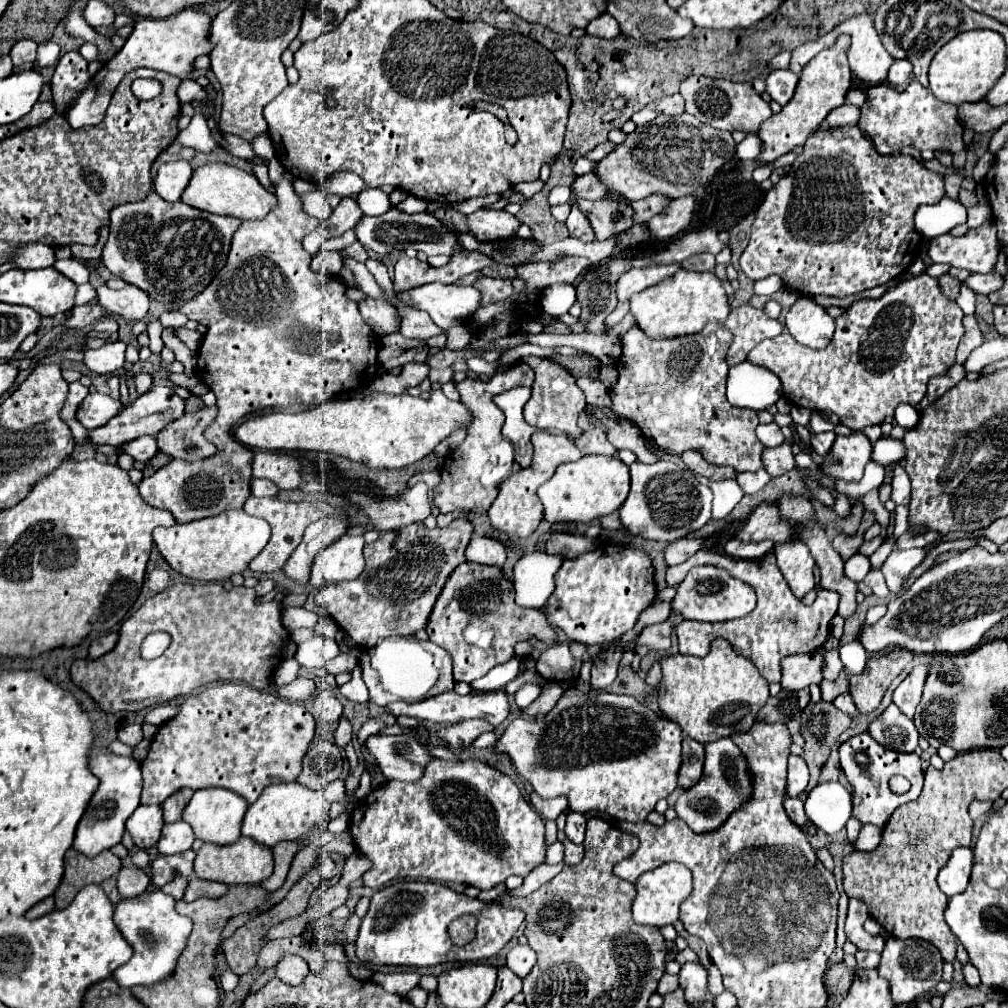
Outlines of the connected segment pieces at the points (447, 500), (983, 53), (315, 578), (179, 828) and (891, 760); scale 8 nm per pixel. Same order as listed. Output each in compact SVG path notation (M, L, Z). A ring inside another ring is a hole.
M517 365L517 367L509 367L507 371L499 371L489 381L465 379L455 385L461 395L461 403L473 415L471 419L473 423L471 427L467 427L465 441L445 457L445 463L441 467L441 481L433 489L433 503L441 513L451 513L453 509L487 513L493 501L497 499L499 485L511 475L513 447L501 447L503 415L499 407L493 403L493 395L519 385L529 385L529 387L533 385L533 369L529 369L527 365Z
M973 29L959 33L947 45L943 45L929 67L929 89L945 103L977 103L997 83L1005 71L1005 41L997 31Z
M345 535L331 543L331 547L325 547L315 559L311 585L315 589L321 589L329 583L357 579L359 571L363 571L365 567L363 545L365 545L363 537Z
M175 821L175 823L167 823L163 827L161 839L157 843L157 851L161 855L173 855L173 853L183 853L187 849L191 849L195 841L195 833L193 829L185 823L185 821Z
M861 733L861 735L855 735L849 741L845 741L839 747L839 763L841 763L841 769L847 777L847 781L853 787L851 817L859 819L861 825L871 823L871 825L883 827L887 823L887 819L891 817L891 813L895 811L895 807L899 807L903 803L909 803L915 797L919 797L921 787L923 787L923 771L921 771L919 755L917 753L899 753L899 751L893 751L893 749L885 749L869 733ZM893 775L903 775L903 777L909 779L909 783L911 783L909 793L895 795L889 789L887 781Z

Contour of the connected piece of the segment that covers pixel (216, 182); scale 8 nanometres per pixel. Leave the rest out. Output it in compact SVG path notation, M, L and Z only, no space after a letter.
M207 163L207 165L199 167L193 173L187 189L183 191L181 201L195 209L229 215L229 217L237 217L237 219L263 219L277 203L275 195L271 191L267 191L257 181L255 175L245 173L243 169L237 169L237 167L231 167L225 163Z

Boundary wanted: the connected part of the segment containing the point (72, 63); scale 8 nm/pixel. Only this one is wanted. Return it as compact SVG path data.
M77 51L65 53L59 59L50 83L57 115L63 115L63 107L67 107L71 97L79 95L79 91L83 91L89 81L91 75L87 71L87 63L81 63L81 55Z

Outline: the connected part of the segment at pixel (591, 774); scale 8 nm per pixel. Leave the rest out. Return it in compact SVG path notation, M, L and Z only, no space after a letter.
M597 693L595 697L591 695L561 695L561 699L557 701L557 705L541 719L513 719L509 723L509 727L505 729L505 733L497 739L497 743L493 745L493 753L497 755L507 755L509 761L513 763L515 771L525 777L533 791L539 793L541 799L553 799L553 797L567 797L569 801L569 809L571 811L577 811L577 813L591 813L591 811L599 811L599 813L605 813L609 817L613 817L615 821L631 821L631 823L637 823L637 821L645 821L645 817L655 809L655 803L659 799L665 799L675 787L677 787L677 771L681 767L681 741L683 741L683 731L681 727L677 727L675 723L671 723L669 719L663 719L661 715L657 715L655 711L651 711L649 707L641 705L635 697L629 697L629 695L615 695L615 693Z

